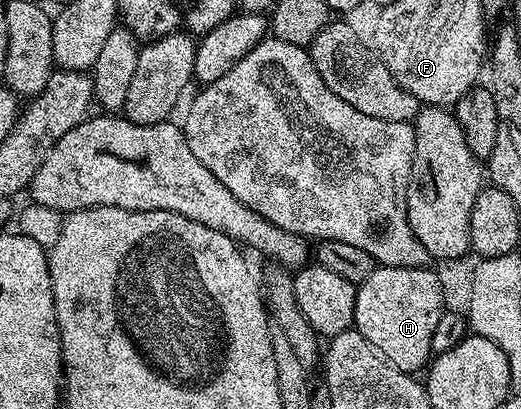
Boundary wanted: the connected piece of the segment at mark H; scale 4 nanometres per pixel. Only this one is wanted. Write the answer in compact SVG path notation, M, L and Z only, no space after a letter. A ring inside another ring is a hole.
M377 266L355 290L354 331L377 346L388 362L402 372L415 374L418 368L426 369L433 356L433 330L437 330L437 322L441 322L445 304L443 284L438 274L431 271L430 267Z

